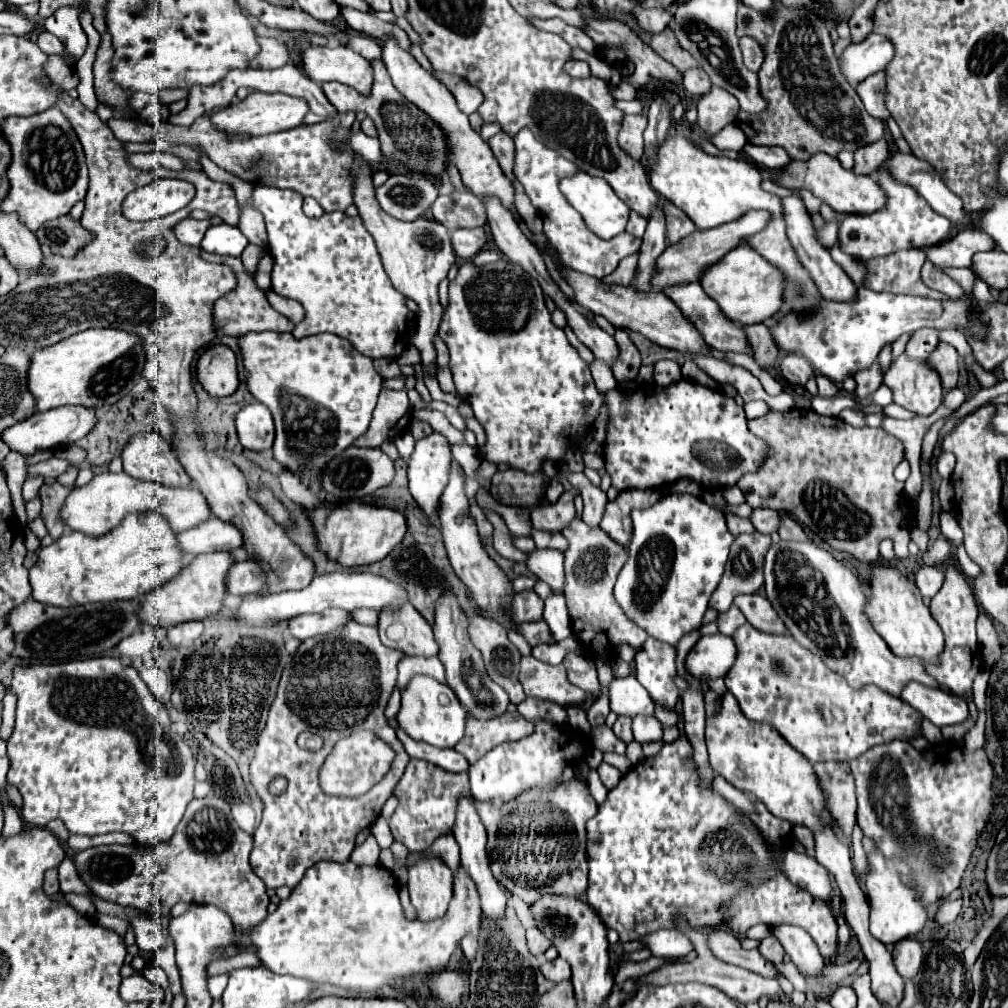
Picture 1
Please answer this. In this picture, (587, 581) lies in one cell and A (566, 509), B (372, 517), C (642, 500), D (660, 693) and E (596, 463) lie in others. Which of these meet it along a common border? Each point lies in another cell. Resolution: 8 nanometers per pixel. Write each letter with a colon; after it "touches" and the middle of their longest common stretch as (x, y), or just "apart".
A: touches (568, 522)
B: apart
C: touches (611, 537)
D: touches (641, 645)
E: apart

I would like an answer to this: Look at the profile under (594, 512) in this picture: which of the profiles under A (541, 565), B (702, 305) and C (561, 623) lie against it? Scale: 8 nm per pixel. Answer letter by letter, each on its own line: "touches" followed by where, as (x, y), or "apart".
A: apart
B: apart
C: apart

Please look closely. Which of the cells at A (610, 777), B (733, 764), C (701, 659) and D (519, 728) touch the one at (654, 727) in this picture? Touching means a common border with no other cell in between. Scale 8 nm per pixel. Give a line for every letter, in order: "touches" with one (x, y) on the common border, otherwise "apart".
A: apart
B: apart
C: apart
D: apart

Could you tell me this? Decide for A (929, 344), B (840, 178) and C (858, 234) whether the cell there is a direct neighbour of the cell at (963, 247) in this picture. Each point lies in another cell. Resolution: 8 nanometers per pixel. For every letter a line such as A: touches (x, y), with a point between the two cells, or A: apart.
A: apart
B: apart
C: touches (938, 242)

